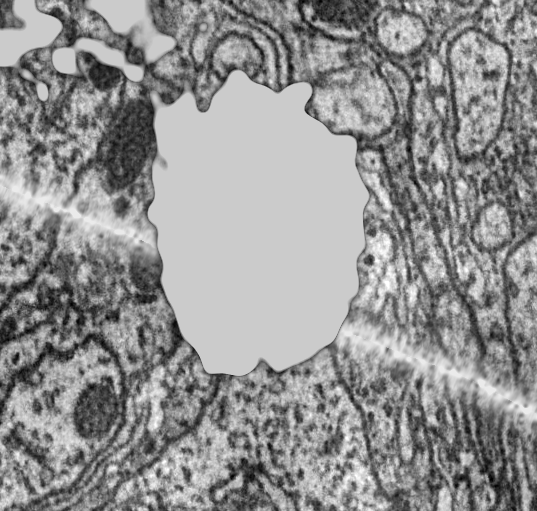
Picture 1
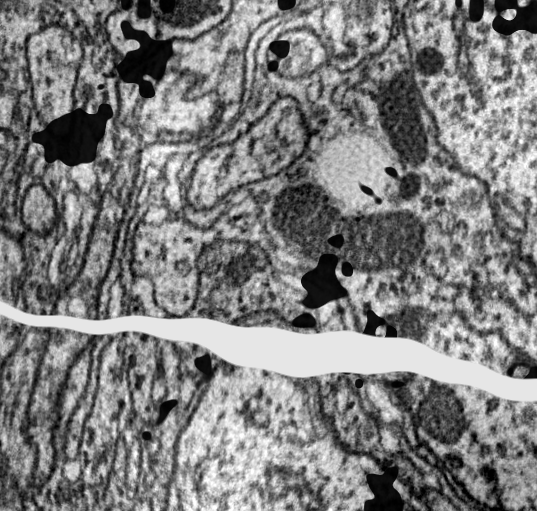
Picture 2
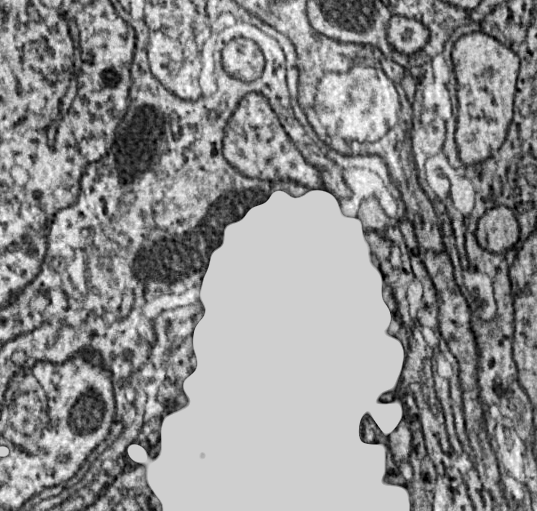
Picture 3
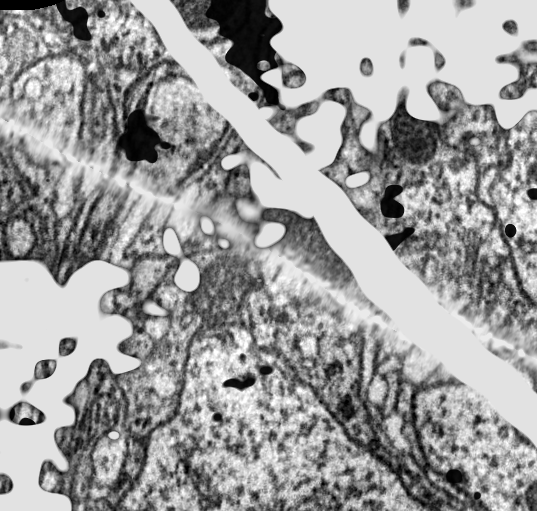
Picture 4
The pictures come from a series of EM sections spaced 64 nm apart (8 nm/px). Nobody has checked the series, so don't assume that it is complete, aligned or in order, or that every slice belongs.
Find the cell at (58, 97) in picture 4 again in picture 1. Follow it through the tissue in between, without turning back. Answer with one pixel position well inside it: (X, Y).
(480, 95)

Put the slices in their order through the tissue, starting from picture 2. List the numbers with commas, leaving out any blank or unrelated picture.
2, 1, 3, 4

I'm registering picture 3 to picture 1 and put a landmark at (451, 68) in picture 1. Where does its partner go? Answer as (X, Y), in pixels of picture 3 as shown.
(457, 71)

